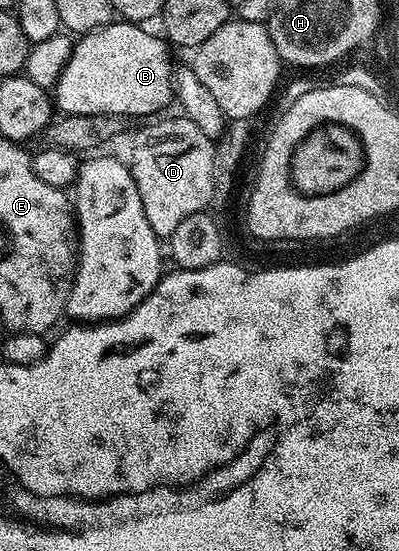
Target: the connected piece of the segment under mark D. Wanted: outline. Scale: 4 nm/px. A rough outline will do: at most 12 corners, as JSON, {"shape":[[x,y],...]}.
{"shape":[[184,115],[146,123],[128,164],[169,239],[213,202],[215,142]]}

